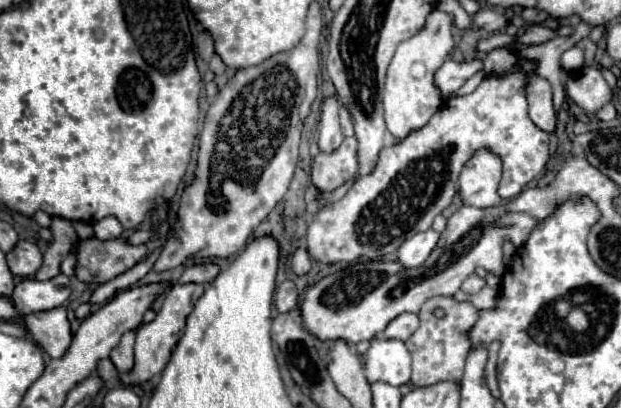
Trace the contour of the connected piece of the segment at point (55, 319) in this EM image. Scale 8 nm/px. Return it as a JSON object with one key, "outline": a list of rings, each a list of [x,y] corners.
{"outline":[[[65,307],[31,313],[25,317],[25,323],[33,339],[49,353],[49,357],[59,359],[67,353],[73,341],[73,333],[71,333],[71,323],[67,319]]]}

